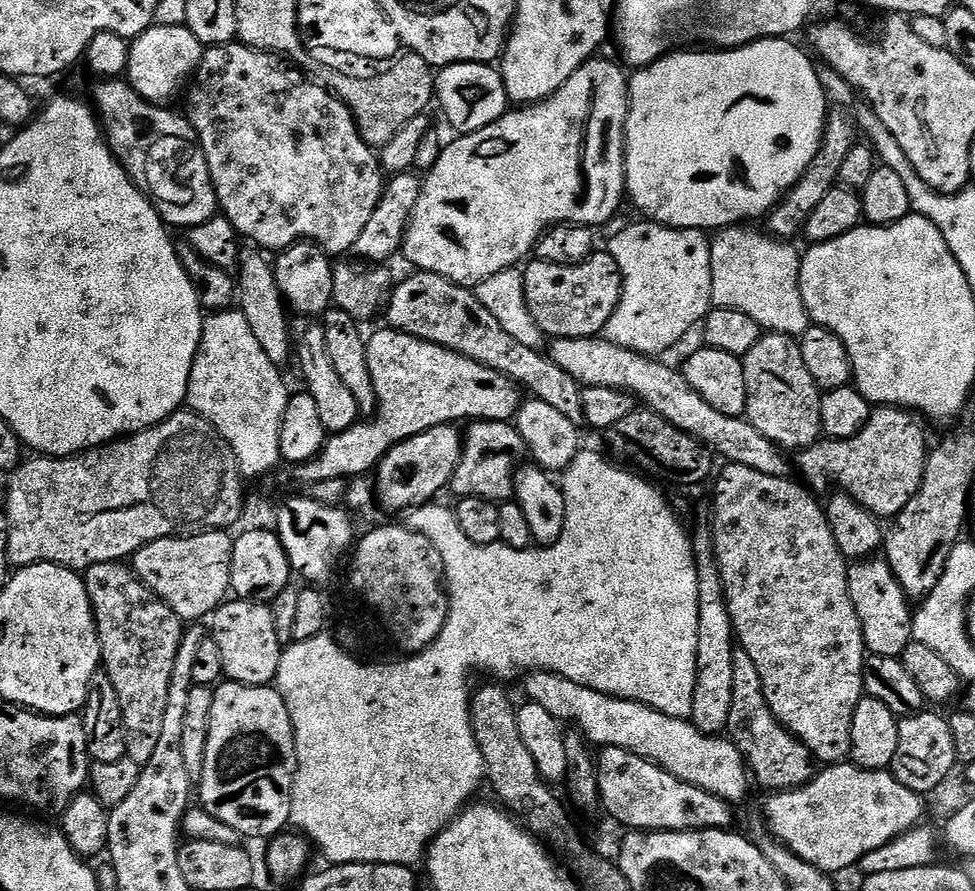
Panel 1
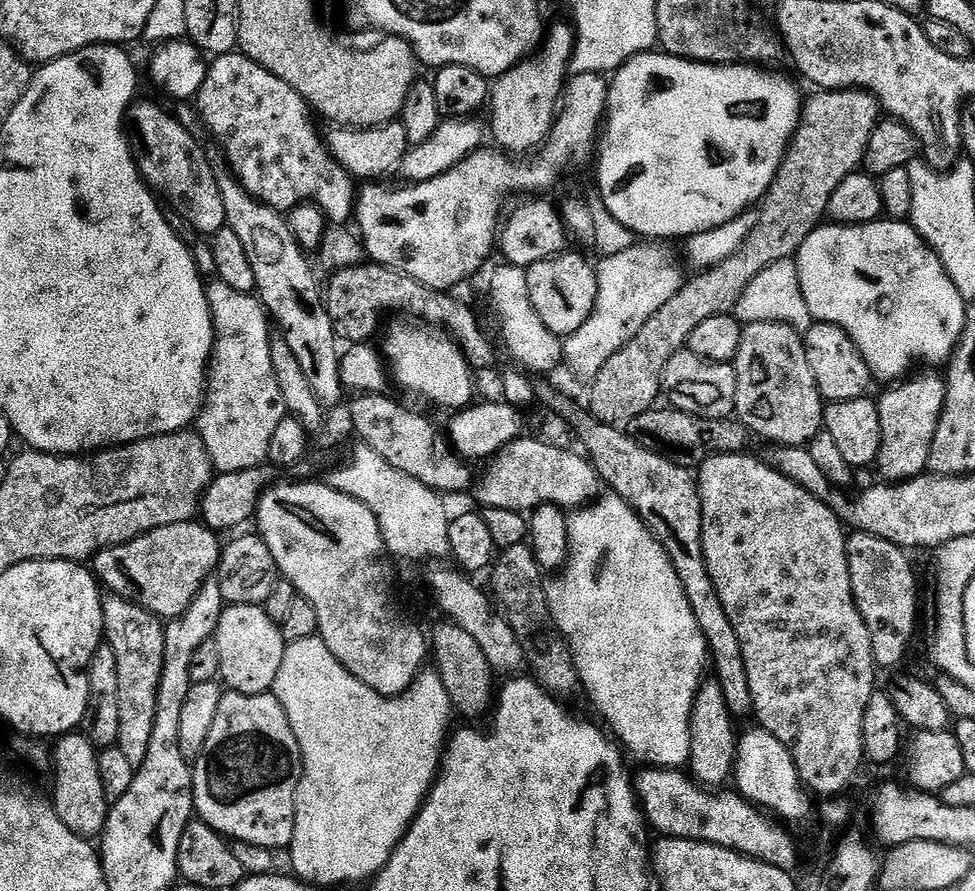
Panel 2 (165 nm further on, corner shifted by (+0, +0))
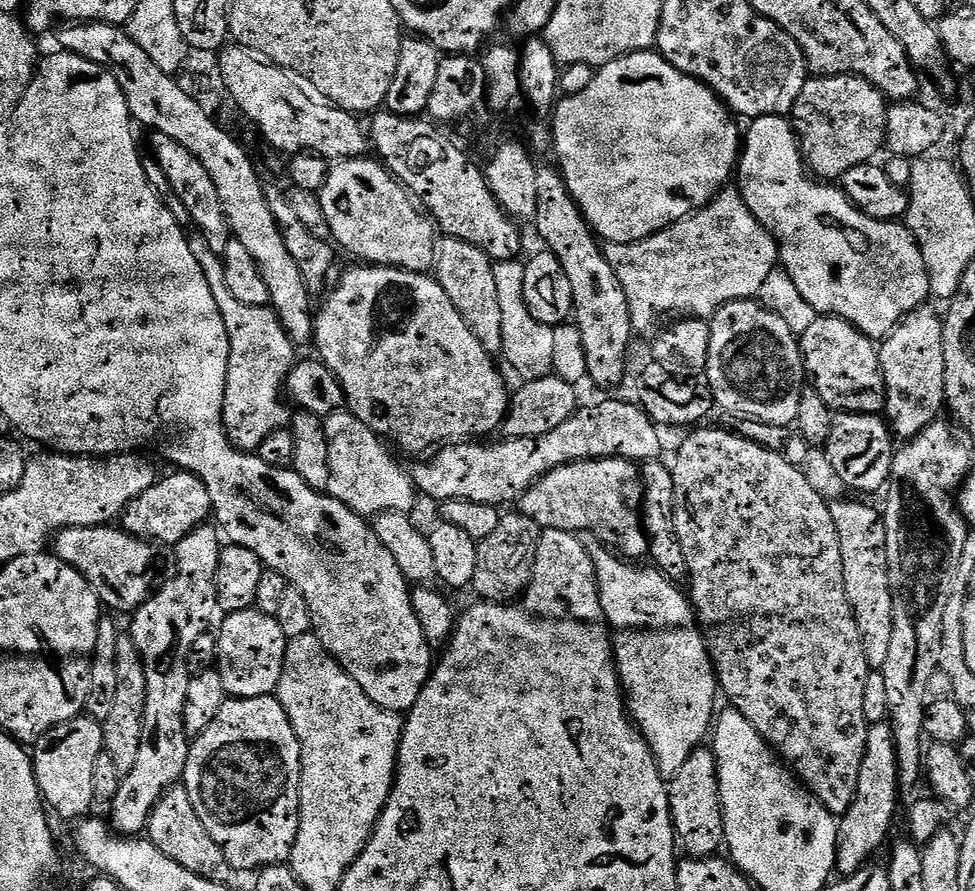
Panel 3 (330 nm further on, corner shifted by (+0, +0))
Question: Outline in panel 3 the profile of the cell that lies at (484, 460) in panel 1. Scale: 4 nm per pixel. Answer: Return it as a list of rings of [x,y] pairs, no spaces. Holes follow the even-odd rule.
[[[619,458],[606,460],[579,460],[566,466],[558,466],[550,470],[530,490],[526,490],[518,501],[518,511],[526,518],[538,522],[543,530],[553,528],[554,530],[566,530],[577,534],[592,532],[588,534],[600,534],[596,532],[609,532],[612,535],[611,547],[621,557],[632,562],[643,561],[648,553],[648,535],[644,533],[642,523],[642,497],[644,485],[638,475],[638,468],[633,461]]]

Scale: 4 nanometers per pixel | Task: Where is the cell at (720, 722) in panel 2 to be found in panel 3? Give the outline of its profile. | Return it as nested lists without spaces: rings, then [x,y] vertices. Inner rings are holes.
[[[711,747],[695,748],[686,758],[686,766],[668,784],[668,801],[672,811],[672,825],[676,827],[679,843],[689,857],[715,856],[725,847],[724,807],[720,801],[720,779],[716,753]]]

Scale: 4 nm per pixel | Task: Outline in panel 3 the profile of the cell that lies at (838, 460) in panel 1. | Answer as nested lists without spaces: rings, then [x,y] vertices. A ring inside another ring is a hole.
[[[921,306],[897,324],[891,336],[879,345],[880,365],[884,371],[884,399],[886,420],[891,431],[901,441],[915,440],[926,431],[941,415],[940,407],[945,407],[944,387],[946,386],[946,354],[944,353],[944,320],[929,306]]]

